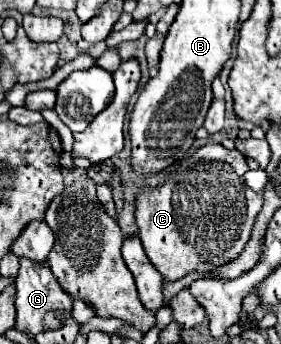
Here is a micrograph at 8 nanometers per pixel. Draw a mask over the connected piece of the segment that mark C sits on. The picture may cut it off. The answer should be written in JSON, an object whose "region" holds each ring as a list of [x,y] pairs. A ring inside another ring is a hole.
{"region":[[[207,143],[205,147],[197,149],[193,155],[187,155],[177,169],[171,169],[169,179],[155,191],[143,191],[137,199],[137,225],[139,225],[139,239],[145,249],[145,255],[155,265],[155,269],[167,279],[177,281],[191,271],[205,273],[213,271],[233,259],[245,249],[251,229],[255,223],[257,213],[263,205],[263,195],[251,191],[245,185],[245,171],[249,171],[243,153],[229,151],[219,143]],[[215,187],[215,201],[209,201],[209,193]]]}

